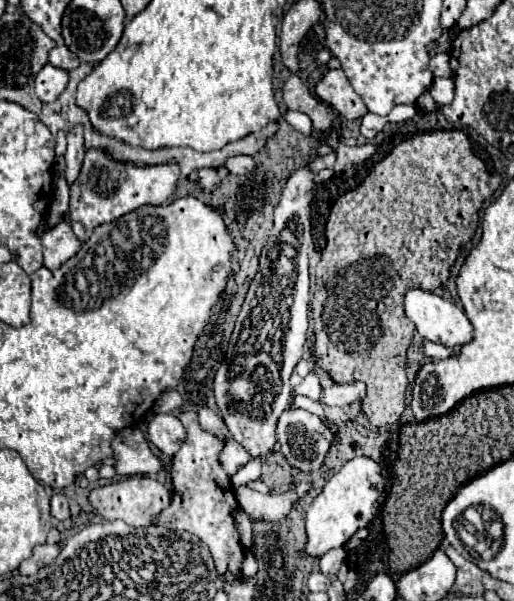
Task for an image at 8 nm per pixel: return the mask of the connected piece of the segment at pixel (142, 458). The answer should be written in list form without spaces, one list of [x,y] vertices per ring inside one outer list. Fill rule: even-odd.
[[[136,426],[122,428],[112,440],[112,450],[118,476],[154,476],[162,468],[162,462],[152,454],[142,430]]]

